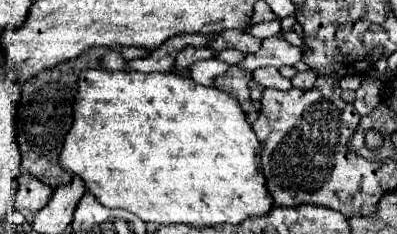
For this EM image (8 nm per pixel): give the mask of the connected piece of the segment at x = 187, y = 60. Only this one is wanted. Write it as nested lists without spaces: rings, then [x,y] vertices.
[[[184,48],[184,50],[178,54],[172,70],[174,70],[174,72],[188,72],[194,62],[198,62],[198,60],[208,60],[208,58],[214,58],[214,56],[216,56],[216,52],[212,52],[212,50],[204,50],[204,48]]]

